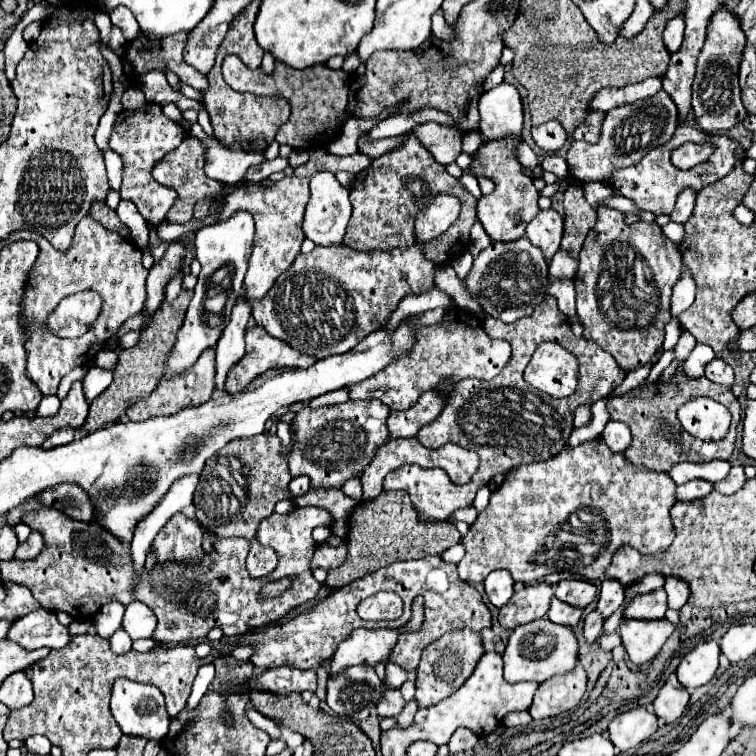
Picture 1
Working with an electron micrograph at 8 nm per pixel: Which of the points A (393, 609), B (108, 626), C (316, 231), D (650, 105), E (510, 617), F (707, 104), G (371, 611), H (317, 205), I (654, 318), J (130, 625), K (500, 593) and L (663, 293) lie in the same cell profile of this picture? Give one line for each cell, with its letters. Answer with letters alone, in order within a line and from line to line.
A G
B
C H
D
E
F
I L
J
K

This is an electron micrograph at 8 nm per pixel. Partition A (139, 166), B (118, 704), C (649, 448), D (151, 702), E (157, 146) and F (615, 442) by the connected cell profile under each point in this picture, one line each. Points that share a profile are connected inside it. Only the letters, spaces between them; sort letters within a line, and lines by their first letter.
A E
B D
C
F

